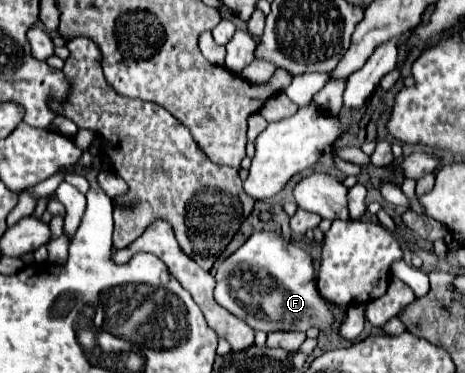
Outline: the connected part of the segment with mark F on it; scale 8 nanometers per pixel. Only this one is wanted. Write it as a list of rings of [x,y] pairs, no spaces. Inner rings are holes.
[[[253,233],[235,255],[225,259],[217,273],[215,299],[227,311],[247,321],[255,331],[307,331],[309,327],[327,329],[333,323],[333,313],[319,297],[313,281],[313,261],[309,253],[295,243],[287,243],[277,233]],[[243,265],[261,267],[259,273],[245,273]]]

